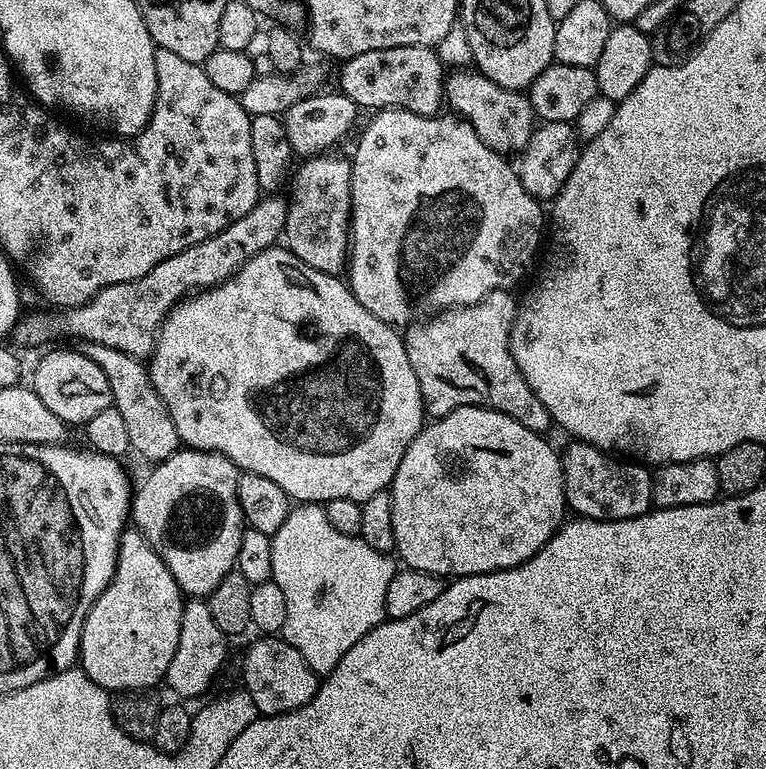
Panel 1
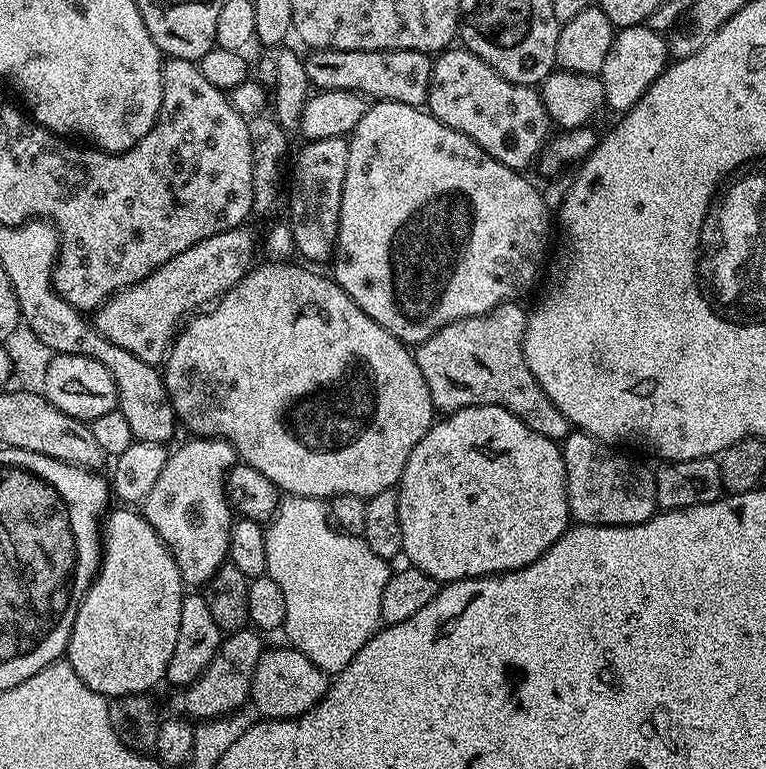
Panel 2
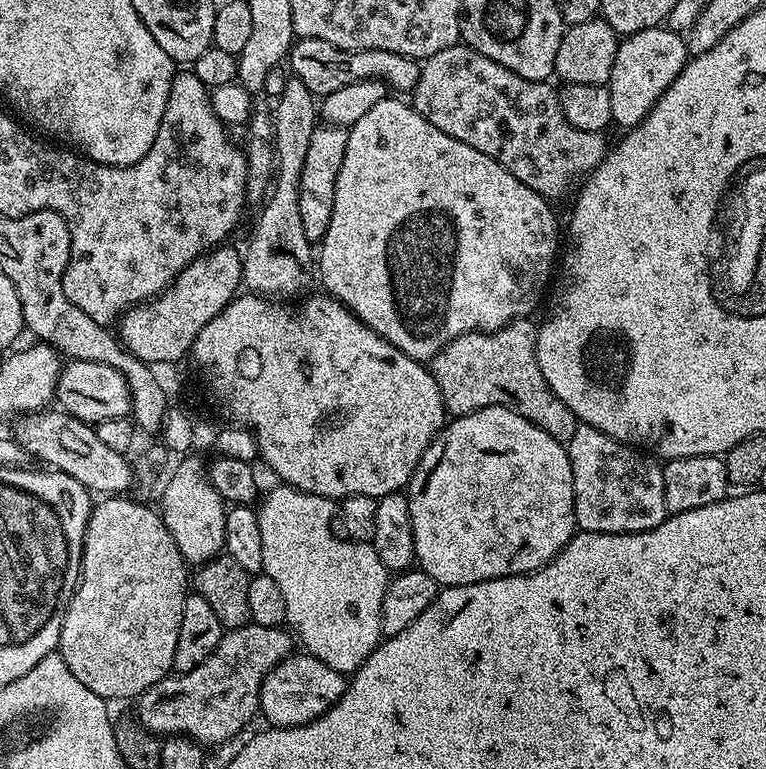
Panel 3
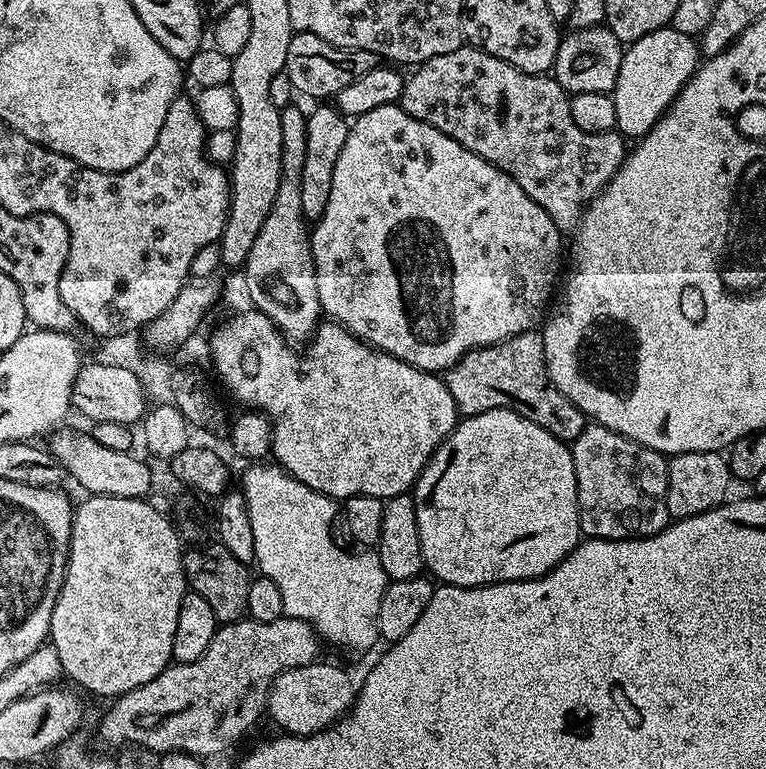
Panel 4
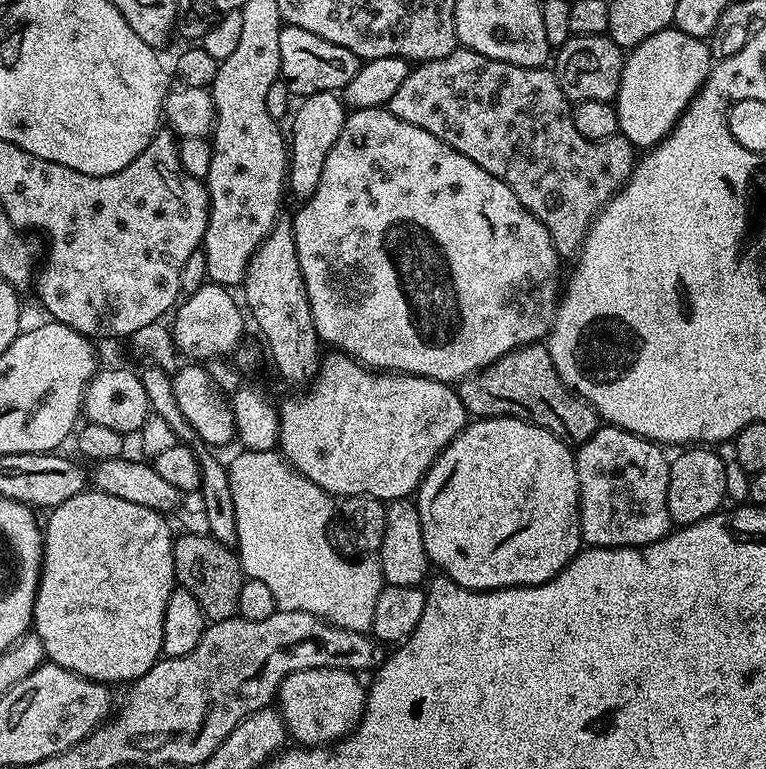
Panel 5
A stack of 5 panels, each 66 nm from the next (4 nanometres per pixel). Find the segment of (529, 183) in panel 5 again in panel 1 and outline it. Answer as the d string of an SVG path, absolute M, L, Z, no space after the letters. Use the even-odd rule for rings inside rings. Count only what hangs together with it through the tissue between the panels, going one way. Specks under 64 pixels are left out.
M475 70L449 71L444 81L444 99L447 107L459 119L465 120L486 146L501 154L522 153L538 124L524 92L506 90Z

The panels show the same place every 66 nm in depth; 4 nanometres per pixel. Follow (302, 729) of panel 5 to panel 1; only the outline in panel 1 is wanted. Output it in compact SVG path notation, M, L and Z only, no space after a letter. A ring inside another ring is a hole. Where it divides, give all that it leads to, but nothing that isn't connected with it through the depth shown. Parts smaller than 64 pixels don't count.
M264 634L244 652L244 684L243 691L254 698L257 713L262 716L273 716L294 710L298 706L306 706L310 698L314 698L320 689L321 677L290 646L288 641L276 634Z

